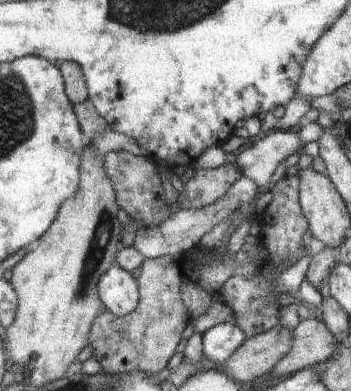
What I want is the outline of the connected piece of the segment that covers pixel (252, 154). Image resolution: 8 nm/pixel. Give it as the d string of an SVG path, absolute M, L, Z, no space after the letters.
M275 129L270 135L254 139L253 145L237 154L235 163L243 178L251 179L259 187L259 192L267 192L277 165L292 153L302 154L305 145L301 143L299 133Z

